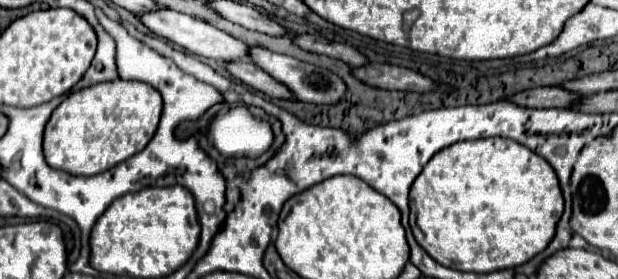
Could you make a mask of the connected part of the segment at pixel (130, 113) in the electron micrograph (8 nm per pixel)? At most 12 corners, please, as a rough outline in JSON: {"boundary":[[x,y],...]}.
{"boundary":[[141,81],[71,93],[49,117],[53,169],[97,175],[143,151],[161,95]]}

